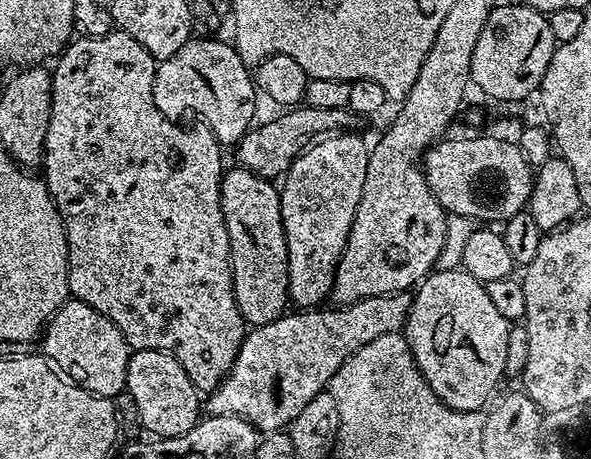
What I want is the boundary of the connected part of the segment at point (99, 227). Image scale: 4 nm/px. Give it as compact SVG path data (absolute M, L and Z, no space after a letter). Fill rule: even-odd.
M117 28L110 29L109 34L96 34L93 38L80 38L69 41L62 53L51 67L52 103L50 104L49 122L46 128L42 157L42 177L48 185L50 196L60 213L60 219L68 241L68 292L77 302L90 304L94 312L102 312L106 320L113 322L122 332L132 350L161 350L178 360L186 368L186 376L201 392L211 392L219 388L227 377L240 346L244 343L246 323L242 312L238 312L238 300L234 296L232 283L232 253L226 232L226 220L222 216L220 203L220 181L224 178L226 163L220 153L222 147L212 134L210 127L195 124L187 130L179 126L179 121L167 118L158 112L154 104L154 76L158 62L150 52L138 44L133 36Z

